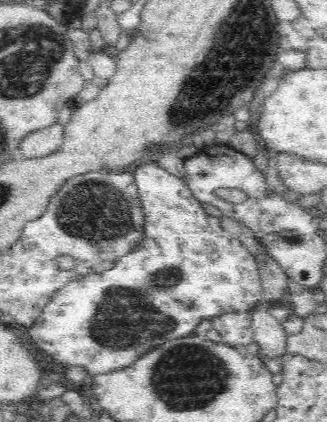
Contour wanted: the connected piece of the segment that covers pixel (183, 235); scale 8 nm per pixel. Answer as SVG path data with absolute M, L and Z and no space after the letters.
M145 160L143 163L139 163L134 166L132 171L134 180L136 180L138 195L142 202L144 219L146 219L144 239L142 239L140 247L136 247L134 251L130 251L126 257L119 258L114 263L114 267L108 269L108 271L88 273L86 277L78 277L78 279L72 279L70 283L66 283L62 287L62 290L59 290L53 296L50 303L46 305L46 308L43 310L43 315L40 315L39 319L28 329L28 341L33 342L42 351L46 351L48 356L54 359L56 364L62 364L65 368L74 366L85 368L88 372L88 382L86 384L96 375L108 374L116 371L116 369L132 365L136 359L142 357L152 347L160 345L162 341L172 341L172 339L178 339L178 337L184 337L184 335L192 333L198 327L198 323L201 323L203 319L209 320L226 313L252 312L261 307L263 289L261 286L259 267L255 258L242 245L239 239L234 239L232 233L222 227L222 220L220 218L210 216L206 213L202 208L202 204L193 196L186 181L178 179L175 175L171 174L170 170L160 167L151 160Z

